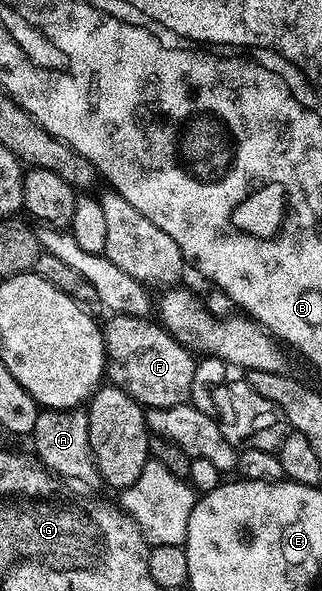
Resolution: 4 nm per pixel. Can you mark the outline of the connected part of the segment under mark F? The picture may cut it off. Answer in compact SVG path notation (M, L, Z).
M115 315L109 319L102 328L109 383L124 389L146 408L171 408L187 403L196 363L195 357L190 357L191 349L174 339L165 327L149 324L149 319Z

